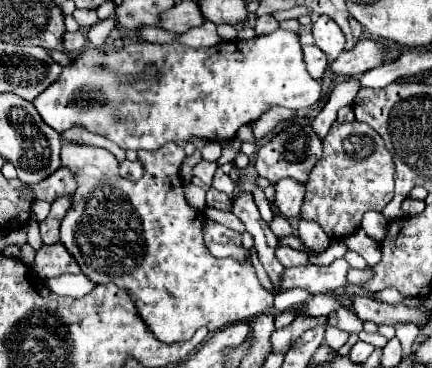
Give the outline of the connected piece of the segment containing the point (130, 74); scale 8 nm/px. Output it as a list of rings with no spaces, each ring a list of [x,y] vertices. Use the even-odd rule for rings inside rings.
[[[277,29],[269,35],[257,35],[251,41],[233,39],[221,41],[213,47],[187,47],[183,43],[131,43],[129,47],[115,49],[113,45],[87,47],[77,55],[69,67],[63,69],[59,79],[33,101],[39,115],[57,133],[75,125],[99,133],[121,149],[155,151],[165,143],[187,143],[193,137],[207,141],[231,141],[239,127],[257,121],[271,107],[303,109],[321,99],[321,83],[307,75],[299,35]],[[145,67],[157,67],[157,73],[147,75]]]

